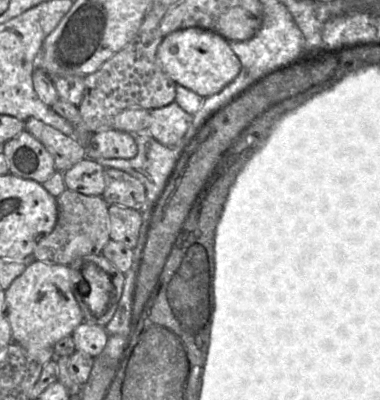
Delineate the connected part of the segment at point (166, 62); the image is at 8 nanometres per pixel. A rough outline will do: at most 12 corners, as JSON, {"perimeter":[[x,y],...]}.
{"perimeter":[[201,28],[166,35],[164,72],[207,98],[240,73],[229,41]]}

